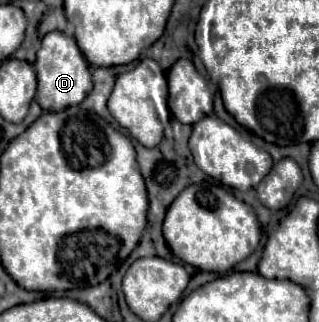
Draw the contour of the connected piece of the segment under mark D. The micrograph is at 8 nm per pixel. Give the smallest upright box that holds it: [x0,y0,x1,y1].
[37,32,93,112]

